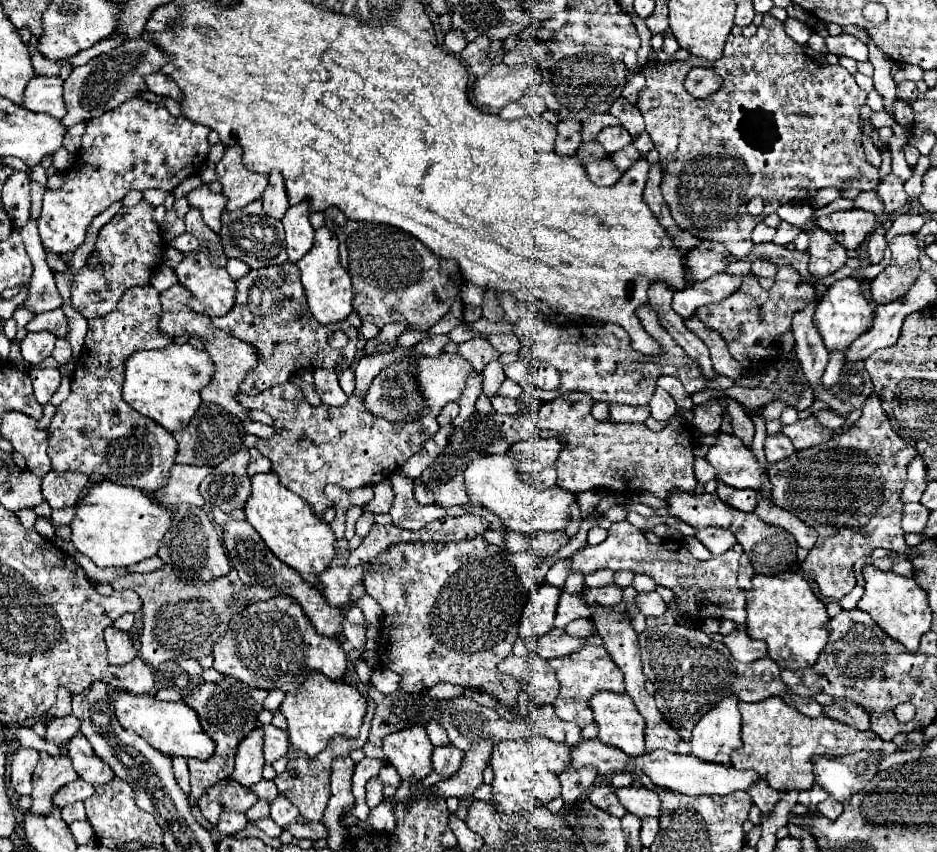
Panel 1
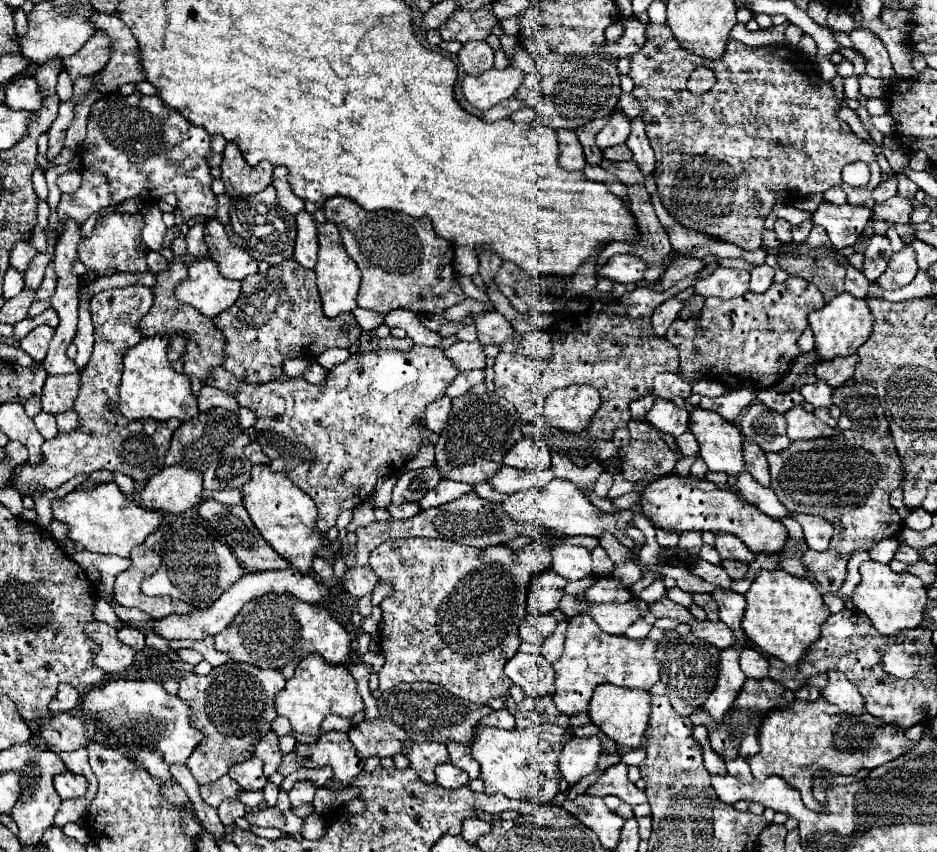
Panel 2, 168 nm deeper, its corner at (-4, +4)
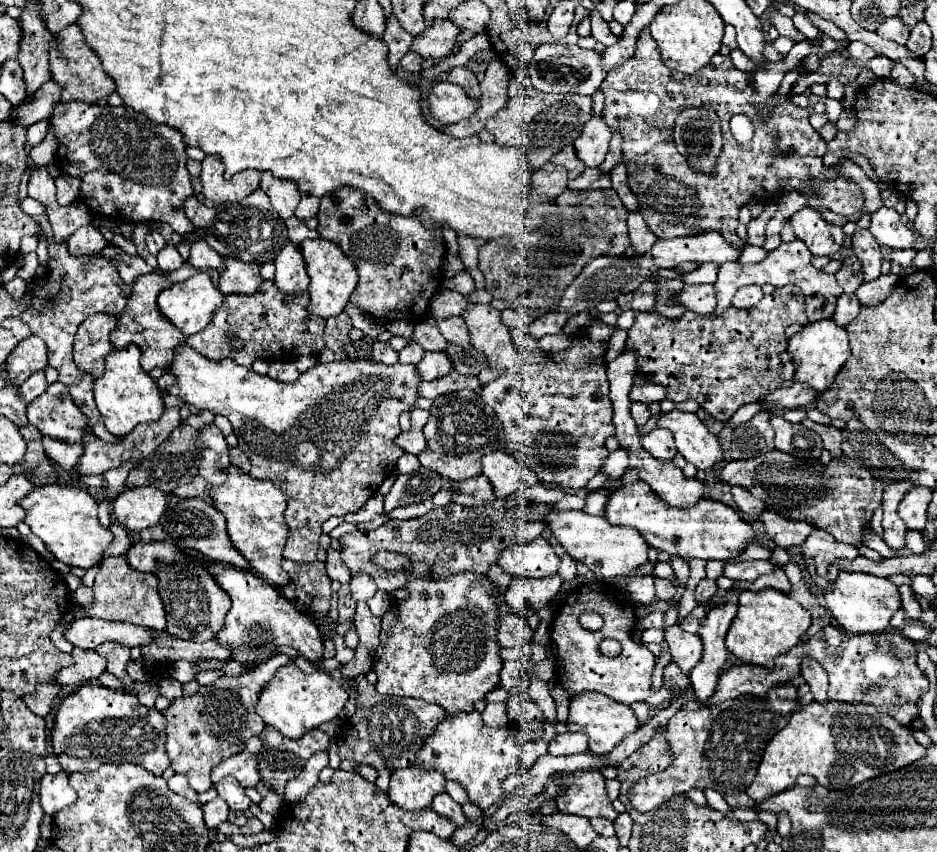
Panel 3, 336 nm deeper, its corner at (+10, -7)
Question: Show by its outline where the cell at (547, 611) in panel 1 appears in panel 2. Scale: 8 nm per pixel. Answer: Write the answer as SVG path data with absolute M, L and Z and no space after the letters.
M552 569L540 571L530 583L528 613L542 615L542 613L554 611L558 607L558 601L564 595L564 585L566 585L566 579L556 575Z

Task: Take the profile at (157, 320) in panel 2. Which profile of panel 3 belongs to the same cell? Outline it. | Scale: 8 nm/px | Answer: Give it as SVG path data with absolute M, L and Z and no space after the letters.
M144 274L140 276L134 284L132 284L132 294L128 298L128 306L124 308L124 312L120 314L120 324L118 328L110 334L110 342L114 348L126 348L130 342L138 344L142 348L142 368L146 372L150 372L152 368L162 368L168 370L170 362L174 360L176 348L186 344L186 336L182 334L182 330L178 330L178 326L174 326L168 318L162 316L156 298L164 288L170 288L172 282L164 276L164 274Z

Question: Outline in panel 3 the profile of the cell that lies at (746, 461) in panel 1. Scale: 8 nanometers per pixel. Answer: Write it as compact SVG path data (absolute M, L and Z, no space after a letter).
M672 410L662 414L658 426L674 434L678 452L694 468L708 472L724 462L724 450L718 436L714 436L696 414Z

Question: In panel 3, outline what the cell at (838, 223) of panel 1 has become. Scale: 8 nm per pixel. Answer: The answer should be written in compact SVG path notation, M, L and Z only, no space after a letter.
M806 206L800 212L796 212L790 220L796 238L806 242L814 256L832 256L842 248L844 242L842 226L828 224L814 208Z

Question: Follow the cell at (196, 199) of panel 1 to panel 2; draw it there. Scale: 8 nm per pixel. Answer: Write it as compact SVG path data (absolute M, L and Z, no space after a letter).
M132 93L128 97L120 95L108 95L104 99L98 99L92 105L90 117L88 117L88 133L86 139L80 145L80 161L82 161L82 185L72 195L62 195L58 205L58 217L62 233L64 219L72 217L78 223L84 223L92 213L100 211L102 207L116 207L118 203L140 197L140 199L162 199L168 193L174 193L178 197L178 209L182 211L182 221L188 223L188 219L202 215L202 217L214 217L216 213L216 195L210 189L212 175L210 167L206 163L206 155L210 153L210 135L204 131L204 127L196 127L190 121L186 121L178 111L172 111L170 107L164 107L160 103L160 97L148 97L142 93Z

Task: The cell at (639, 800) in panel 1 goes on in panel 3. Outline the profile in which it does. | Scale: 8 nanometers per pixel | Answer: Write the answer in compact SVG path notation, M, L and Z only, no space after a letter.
M574 772L574 778L566 794L556 798L558 810L566 814L578 814L586 818L608 818L614 820L618 812L612 808L612 802L606 794L606 778L600 772Z

